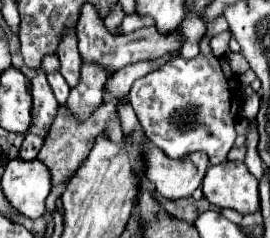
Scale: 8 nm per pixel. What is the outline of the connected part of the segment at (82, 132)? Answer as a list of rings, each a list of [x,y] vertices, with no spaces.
[[[104,100],[92,114],[88,120],[84,122],[78,122],[74,118],[74,114],[66,108],[66,106],[58,106],[58,114],[48,130],[48,136],[44,140],[44,146],[38,154],[38,160],[44,162],[50,170],[52,187],[68,182],[74,175],[74,172],[78,170],[78,166],[86,160],[86,154],[90,154],[90,146],[94,144],[94,138],[100,134],[100,132],[106,132],[114,142],[122,142],[122,126],[120,122],[116,120],[116,102],[110,102],[110,100]]]

